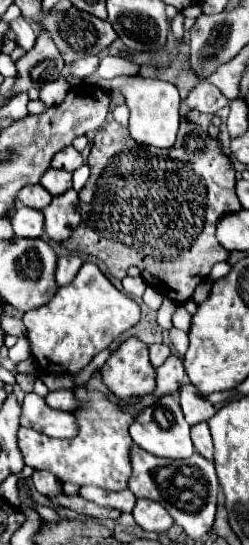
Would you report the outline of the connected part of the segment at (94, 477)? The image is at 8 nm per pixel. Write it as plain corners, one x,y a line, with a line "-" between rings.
78,388
74,394
84,404
82,410
74,412
80,424
78,436
70,440
58,440
30,428
20,428
16,436
18,436
18,448
22,452
26,466
34,470
50,470
58,476
58,480
74,482
78,486
94,484
104,490
128,488
128,476
130,476
128,456
130,456
130,446
134,444
128,434
128,428
136,414
124,410
124,406
128,404
110,402
100,392
88,392
86,388

